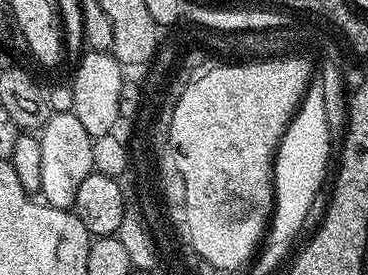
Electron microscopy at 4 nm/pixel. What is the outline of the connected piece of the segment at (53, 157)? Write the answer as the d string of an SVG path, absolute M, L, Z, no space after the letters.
M74 111L52 113L38 139L41 143L41 183L38 192L46 204L58 209L71 209L81 183L93 171L93 139Z

